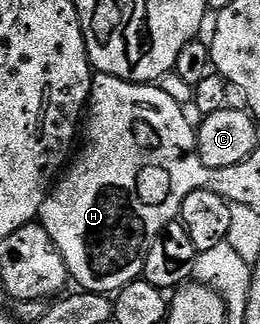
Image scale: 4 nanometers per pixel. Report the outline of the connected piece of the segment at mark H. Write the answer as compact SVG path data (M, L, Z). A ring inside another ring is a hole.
M95 73L91 79L91 100L89 108L85 113L85 129L87 125L87 134L82 134L81 145L83 141L83 150L79 154L74 154L73 160L70 162L69 168L58 178L57 184L47 194L47 198L43 201L41 210L41 224L43 230L53 239L53 243L57 247L57 251L65 259L67 264L67 272L70 280L75 281L80 290L88 293L101 293L106 295L114 295L120 289L124 289L129 283L140 280L143 276L143 268L149 259L149 251L153 247L153 243L163 234L163 228L172 224L179 217L179 208L185 203L185 199L189 195L193 195L193 191L198 189L210 189L216 183L216 170L205 167L201 163L201 155L199 154L199 139L197 129L194 124L183 118L183 109L177 102L171 98L172 94L166 89L160 89L158 84L138 85L132 81L122 81L116 77L110 77L104 73Z

